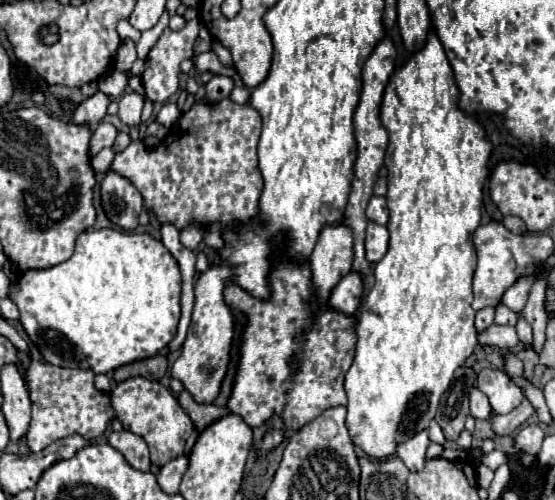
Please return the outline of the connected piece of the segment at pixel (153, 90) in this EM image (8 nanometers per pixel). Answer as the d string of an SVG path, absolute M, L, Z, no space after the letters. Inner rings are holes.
M196 18L186 22L186 26L182 30L166 28L162 32L162 36L154 44L154 48L148 52L146 64L144 64L144 72L140 76L148 100L164 104L172 94L178 92L178 86L180 86L180 62L192 56L192 46L194 46L194 42L198 38L198 32L200 32L200 22Z

